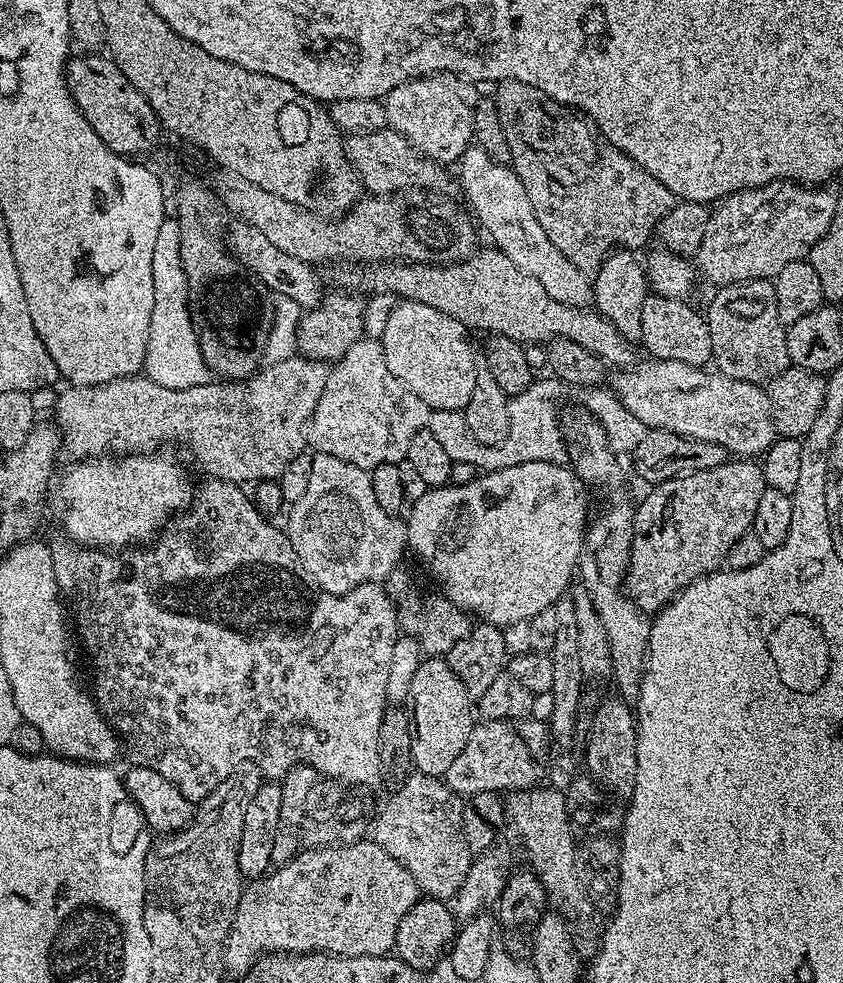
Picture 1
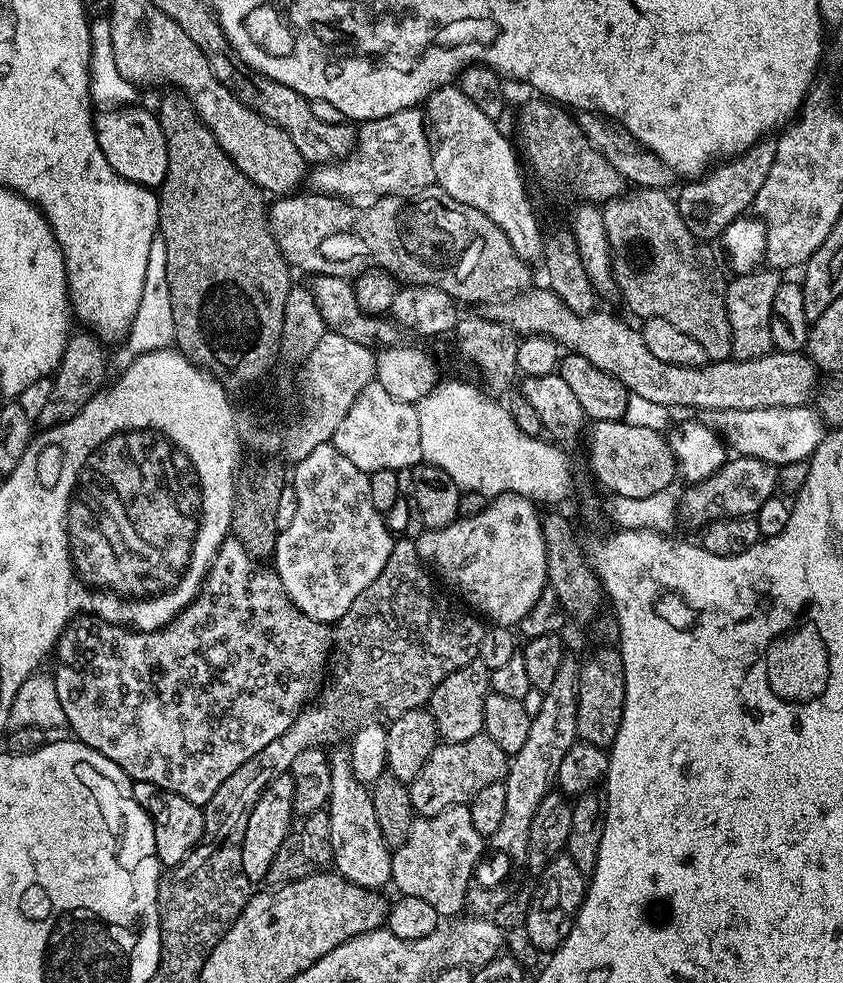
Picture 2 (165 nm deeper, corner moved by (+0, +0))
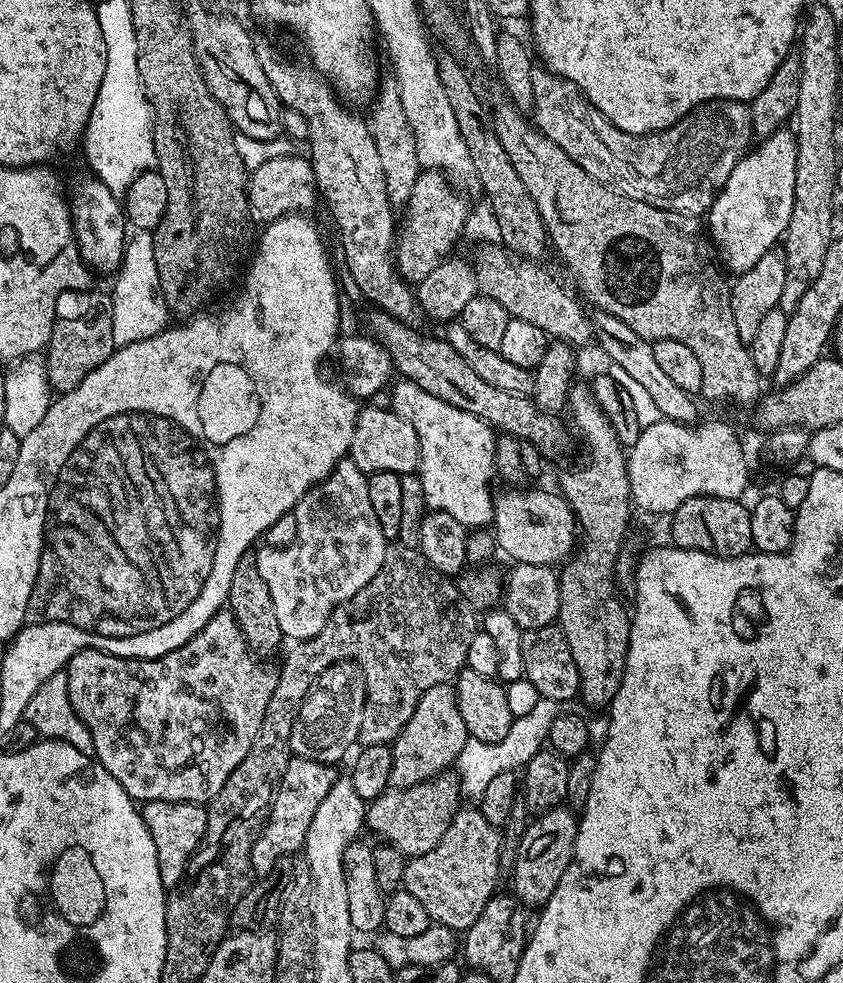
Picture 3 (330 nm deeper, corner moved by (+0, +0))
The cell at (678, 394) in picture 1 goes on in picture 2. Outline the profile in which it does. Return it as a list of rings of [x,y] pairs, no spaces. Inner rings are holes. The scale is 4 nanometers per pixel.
[[[812,406],[722,410],[707,413],[706,423],[736,456],[758,458],[777,466],[807,461],[818,450],[826,435],[826,425]]]

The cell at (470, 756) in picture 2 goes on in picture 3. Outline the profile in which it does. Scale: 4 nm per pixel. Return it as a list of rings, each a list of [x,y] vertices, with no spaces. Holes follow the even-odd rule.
[[[452,772],[440,773],[433,779],[416,783],[414,786],[387,789],[378,799],[367,805],[365,809],[365,827],[379,834],[385,843],[399,850],[406,858],[412,859],[426,854],[441,841],[443,834],[449,828],[450,821],[459,809],[459,800],[462,800],[462,785],[459,777]]]

